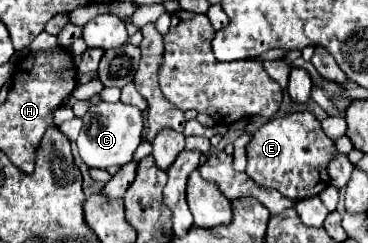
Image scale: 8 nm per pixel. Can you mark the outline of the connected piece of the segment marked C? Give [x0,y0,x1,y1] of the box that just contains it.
[77,101,143,169]

